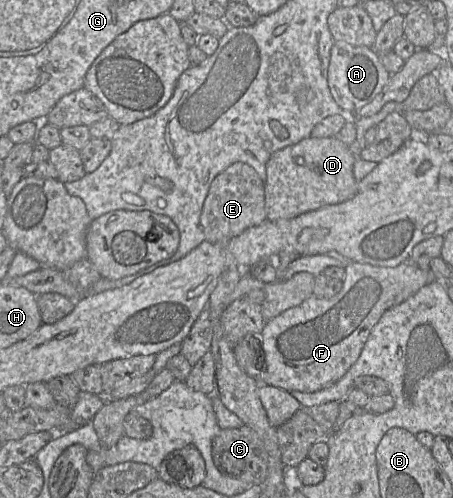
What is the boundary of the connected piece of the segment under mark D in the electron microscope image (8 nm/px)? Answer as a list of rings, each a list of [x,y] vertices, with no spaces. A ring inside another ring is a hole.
[[[310,136],[275,152],[266,164],[264,191],[267,219],[291,219],[353,198],[358,190],[358,181],[353,173],[355,159],[350,147],[336,137]]]

